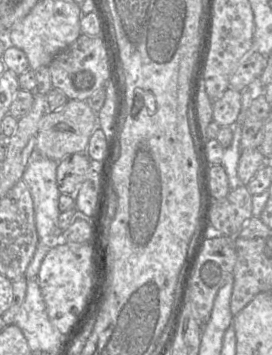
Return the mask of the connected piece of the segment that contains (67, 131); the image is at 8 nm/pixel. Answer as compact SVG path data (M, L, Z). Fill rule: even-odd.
M68 100L61 108L47 111L41 118L36 138L35 153L54 161L74 153L86 152L89 139L98 127L98 116L86 101Z

